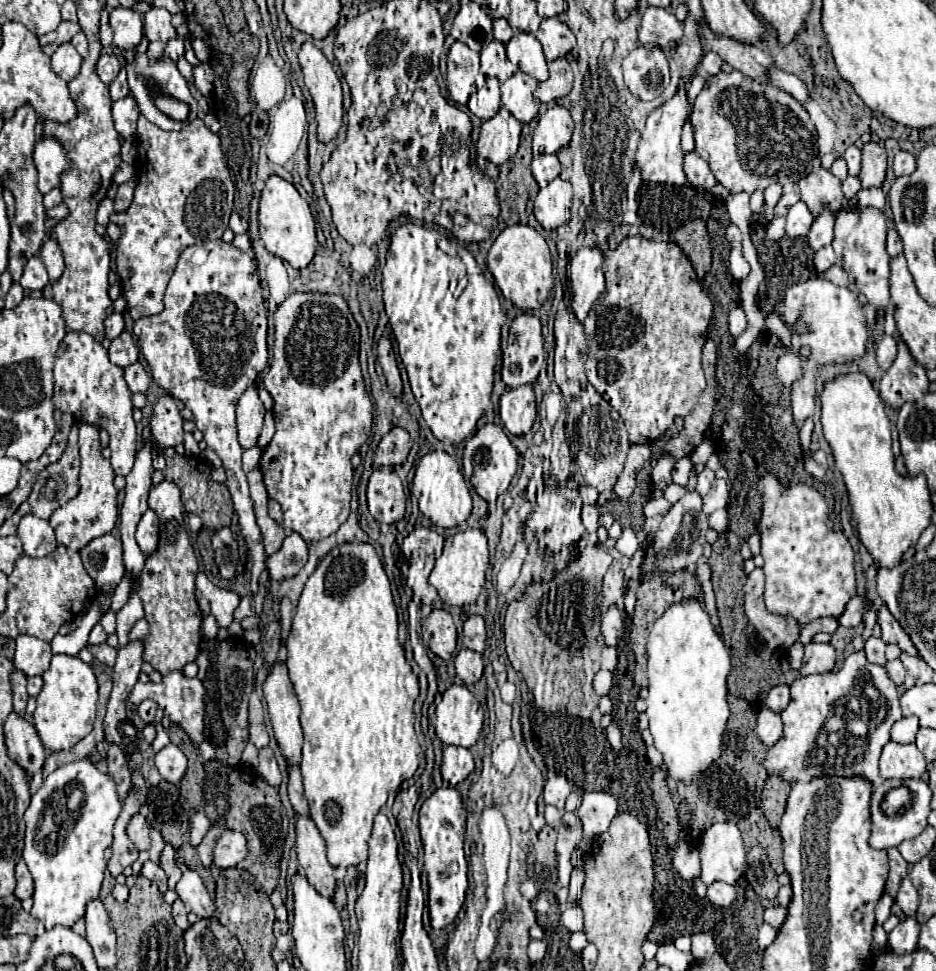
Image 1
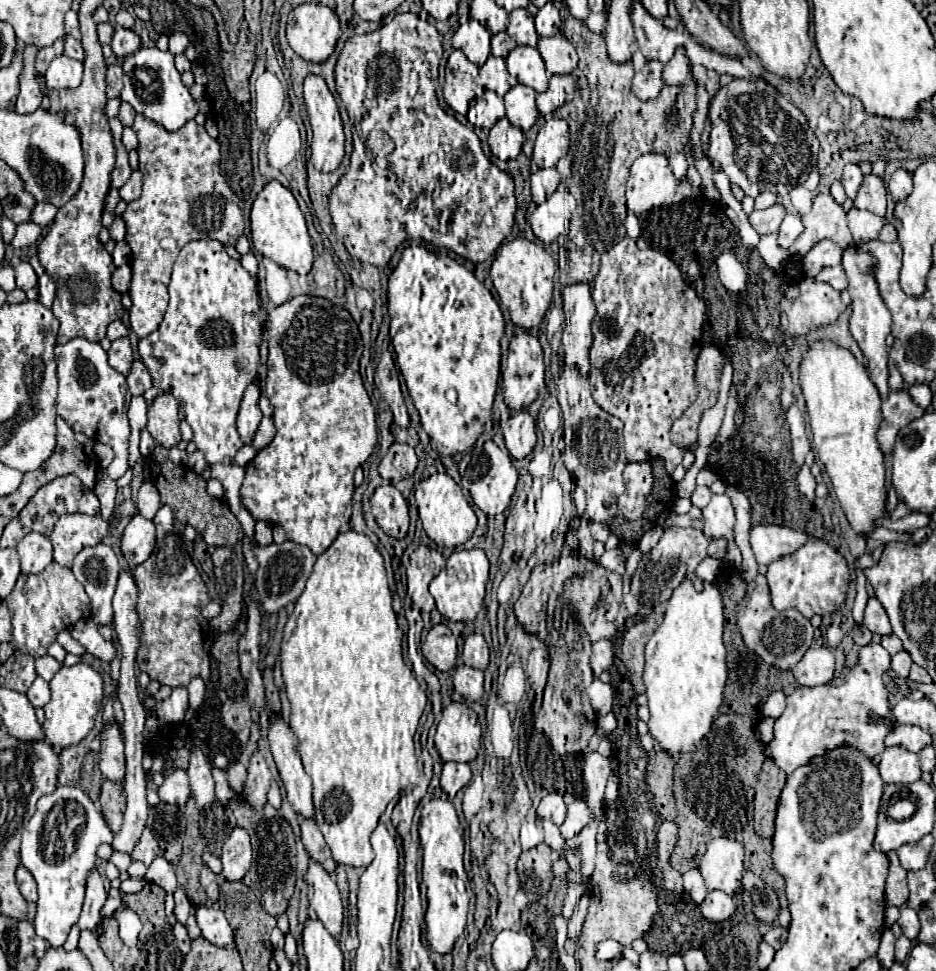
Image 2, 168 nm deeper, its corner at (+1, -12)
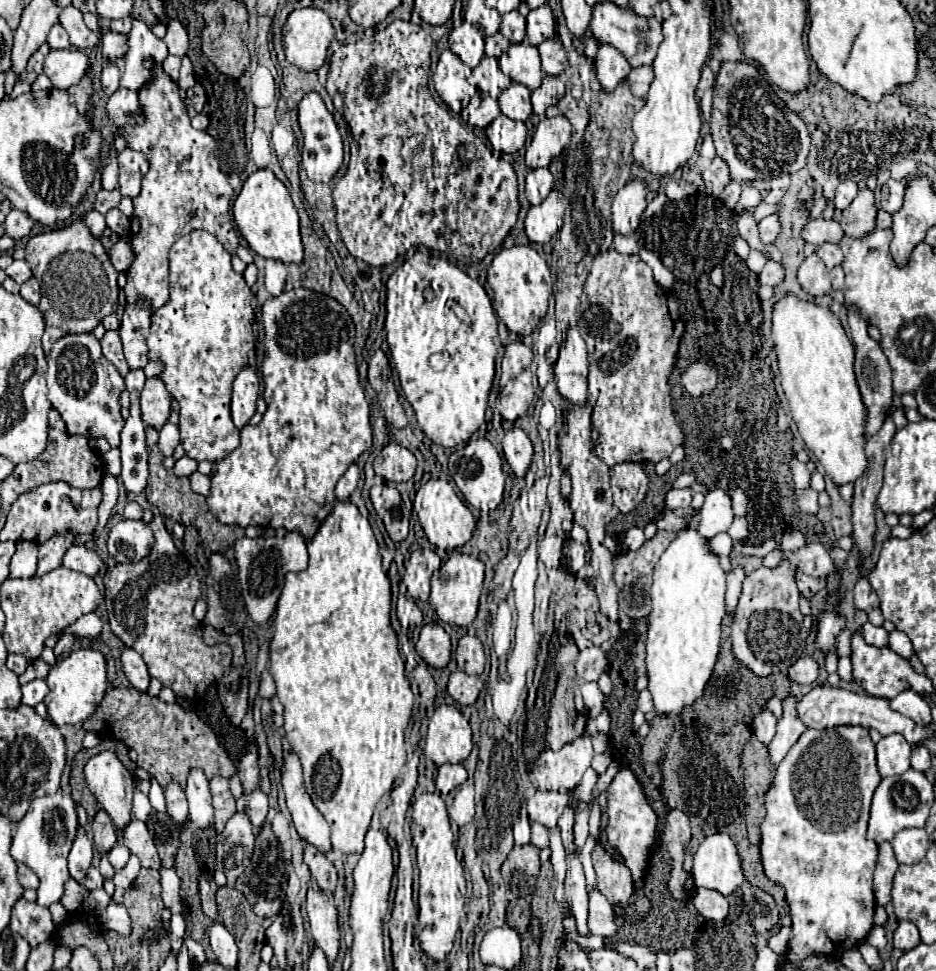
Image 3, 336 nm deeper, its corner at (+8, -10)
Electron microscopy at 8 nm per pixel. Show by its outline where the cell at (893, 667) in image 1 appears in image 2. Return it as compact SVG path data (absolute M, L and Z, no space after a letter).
M899 650L895 656L893 656L893 662L891 662L891 670L897 672L899 676L907 676L909 674L909 668L911 668L913 660L909 656L909 652L905 650Z

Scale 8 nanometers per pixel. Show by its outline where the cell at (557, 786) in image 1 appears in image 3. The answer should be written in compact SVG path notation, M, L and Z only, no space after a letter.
M536 792L528 800L528 816L532 822L540 822L546 828L554 828L566 808L568 796L558 792Z

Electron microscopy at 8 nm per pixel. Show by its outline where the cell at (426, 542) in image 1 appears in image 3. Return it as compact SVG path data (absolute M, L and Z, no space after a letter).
M433 549L414 550L406 572L404 572L404 584L408 586L408 592L414 600L426 602L430 596L430 578L432 572L441 566L441 558Z

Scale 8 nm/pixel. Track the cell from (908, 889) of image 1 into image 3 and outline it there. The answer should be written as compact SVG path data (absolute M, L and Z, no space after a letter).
M900 920L898 928L894 932L894 948L900 950L910 950L920 942L920 934L918 928L914 926L914 922L910 920Z

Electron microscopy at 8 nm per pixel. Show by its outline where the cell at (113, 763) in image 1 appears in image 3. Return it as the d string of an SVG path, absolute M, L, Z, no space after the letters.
M98 810L92 820L92 836L94 836L94 846L100 854L106 854L112 846L118 844L116 826L104 810Z

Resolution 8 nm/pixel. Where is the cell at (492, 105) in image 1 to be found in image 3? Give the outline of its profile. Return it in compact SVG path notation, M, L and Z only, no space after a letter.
M478 92L468 105L468 124L485 129L496 116L500 116L499 96L500 94Z

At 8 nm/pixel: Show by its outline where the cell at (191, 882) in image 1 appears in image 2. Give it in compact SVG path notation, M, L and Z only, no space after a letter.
M201 906L201 908L197 908L195 916L197 916L197 924L199 924L205 940L209 940L211 944L215 944L219 948L227 948L233 944L235 930L231 928L231 924L227 922L227 918L221 910Z

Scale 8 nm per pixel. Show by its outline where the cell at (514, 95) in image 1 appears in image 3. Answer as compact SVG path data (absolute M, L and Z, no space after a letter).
M512 84L506 88L500 98L498 98L500 110L504 116L512 120L522 120L526 122L528 116L532 114L532 104L530 104L530 90L522 84Z

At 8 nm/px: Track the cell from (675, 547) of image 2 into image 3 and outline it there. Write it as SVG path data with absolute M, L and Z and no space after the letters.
M658 530L652 540L646 540L644 546L636 552L626 552L616 556L616 586L618 586L618 604L624 614L630 618L644 618L652 610L652 600L650 600L650 588L652 588L652 570L662 556L662 552L668 548L668 544L676 538L678 532L666 532Z

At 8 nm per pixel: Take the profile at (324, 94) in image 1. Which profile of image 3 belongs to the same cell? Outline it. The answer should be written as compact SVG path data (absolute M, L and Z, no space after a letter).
M318 92L304 94L304 98L298 104L298 122L304 136L302 168L306 170L308 178L312 178L314 182L328 182L338 172L344 152L342 152L342 138L340 138L338 126Z

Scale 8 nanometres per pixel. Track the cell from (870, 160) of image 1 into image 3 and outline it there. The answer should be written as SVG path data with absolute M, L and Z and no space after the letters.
M862 188L858 196L852 200L852 204L842 212L840 226L848 236L860 238L862 234L868 234L874 230L876 220L876 202L874 194L868 188Z

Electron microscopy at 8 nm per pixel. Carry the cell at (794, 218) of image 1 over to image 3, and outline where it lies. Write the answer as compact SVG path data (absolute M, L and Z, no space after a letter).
M772 214L772 216L766 216L764 220L760 220L760 240L764 244L774 244L778 234L780 234L780 218L778 214Z

